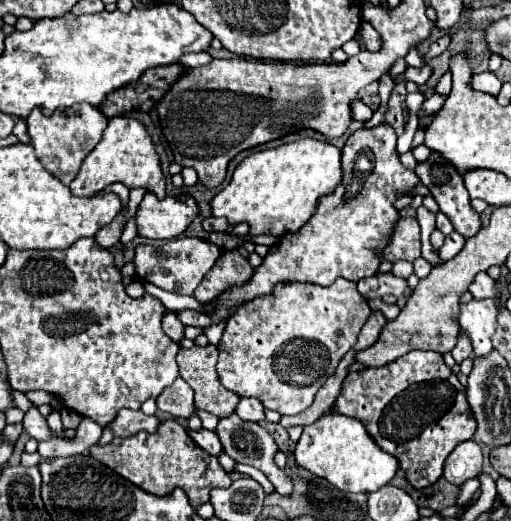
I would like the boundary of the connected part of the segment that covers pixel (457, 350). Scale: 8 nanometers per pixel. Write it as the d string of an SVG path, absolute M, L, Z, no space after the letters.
M464 333L458 337L458 343L452 349L452 355L454 355L456 363L460 363L464 357L472 357L472 343L468 341L468 337L464 337Z

